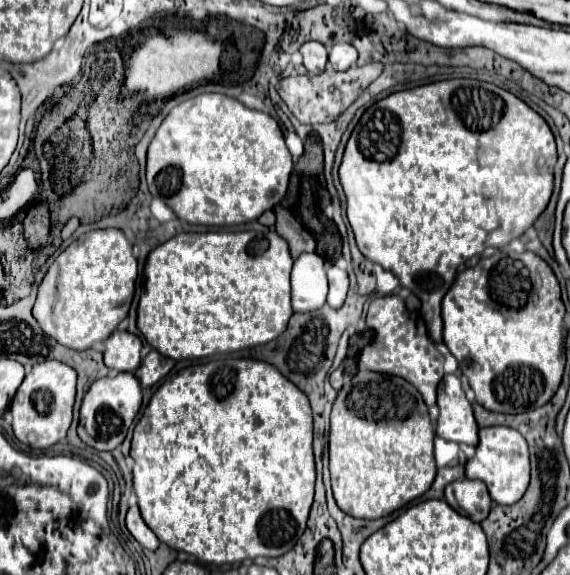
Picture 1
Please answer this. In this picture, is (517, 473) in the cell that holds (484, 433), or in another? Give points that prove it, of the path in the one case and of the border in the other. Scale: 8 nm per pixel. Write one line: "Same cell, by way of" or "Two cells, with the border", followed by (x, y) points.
Same cell, by way of (517, 465)

